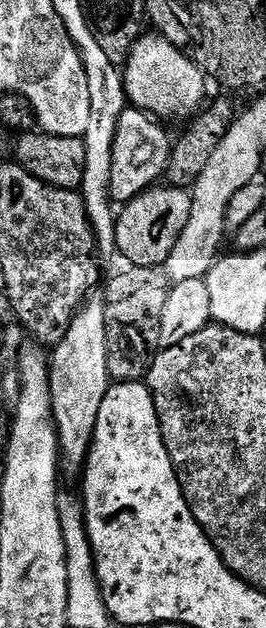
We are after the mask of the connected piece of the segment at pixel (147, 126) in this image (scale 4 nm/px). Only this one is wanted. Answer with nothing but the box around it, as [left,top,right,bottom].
[111,108,173,203]

